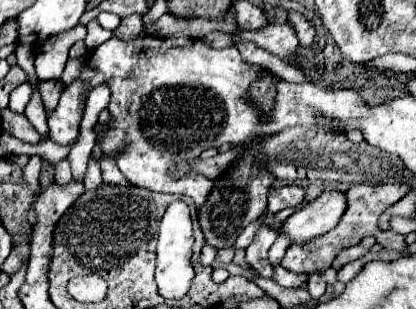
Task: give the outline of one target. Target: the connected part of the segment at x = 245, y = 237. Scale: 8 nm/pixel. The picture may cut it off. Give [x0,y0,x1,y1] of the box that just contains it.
[234,221,260,249]

